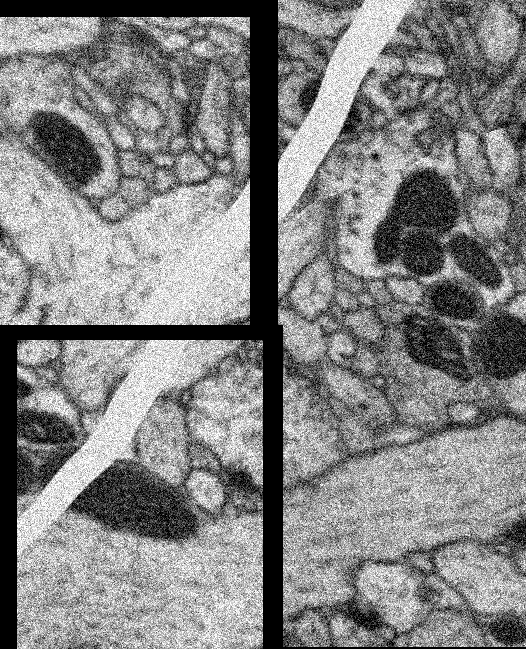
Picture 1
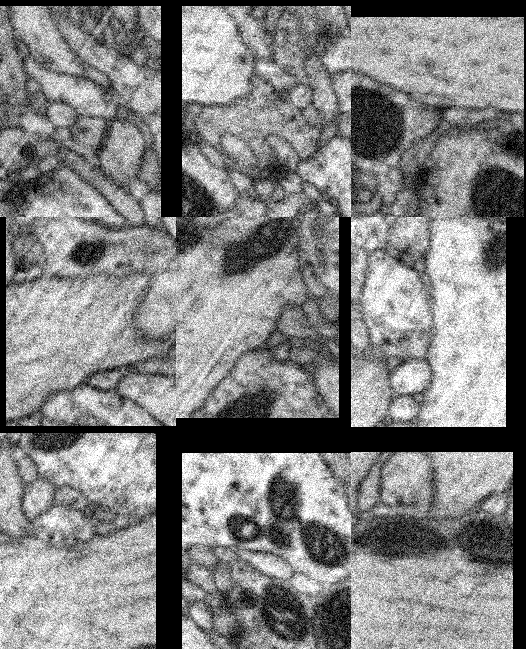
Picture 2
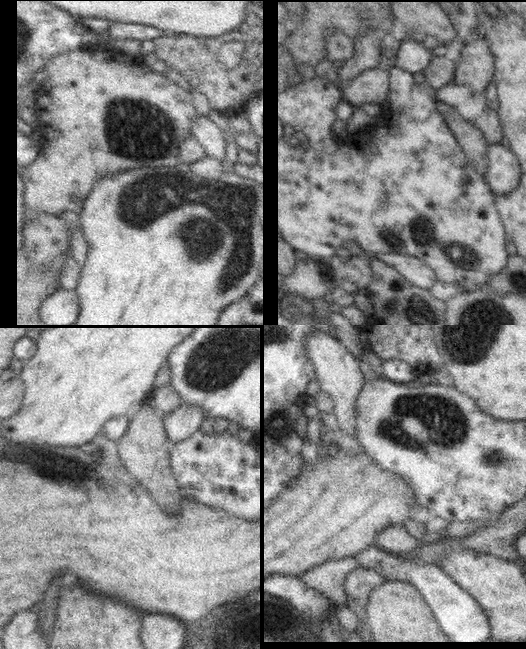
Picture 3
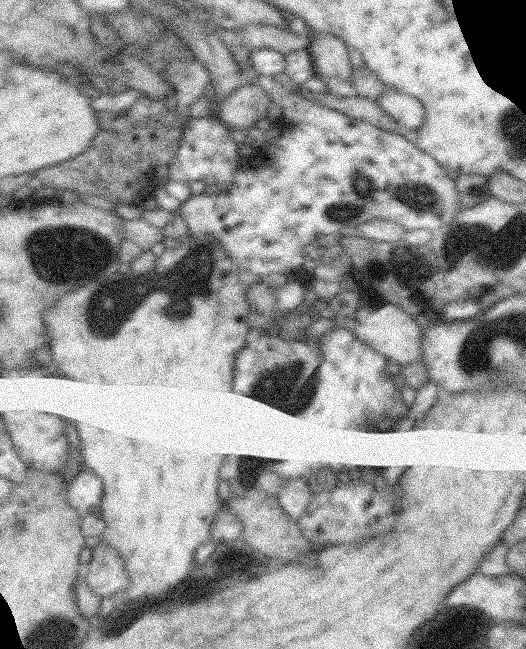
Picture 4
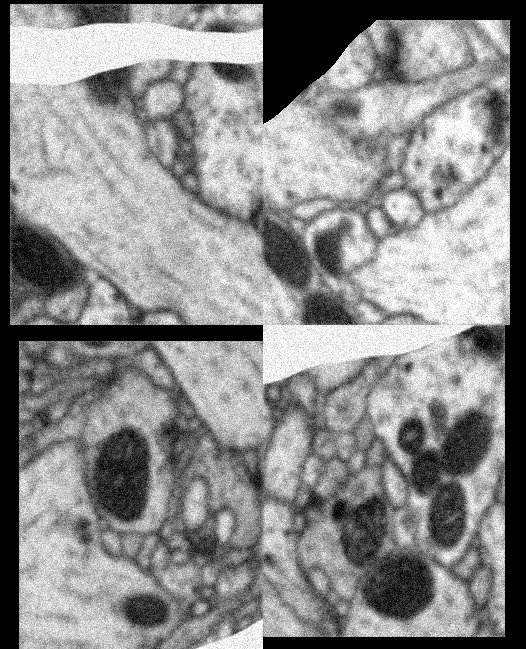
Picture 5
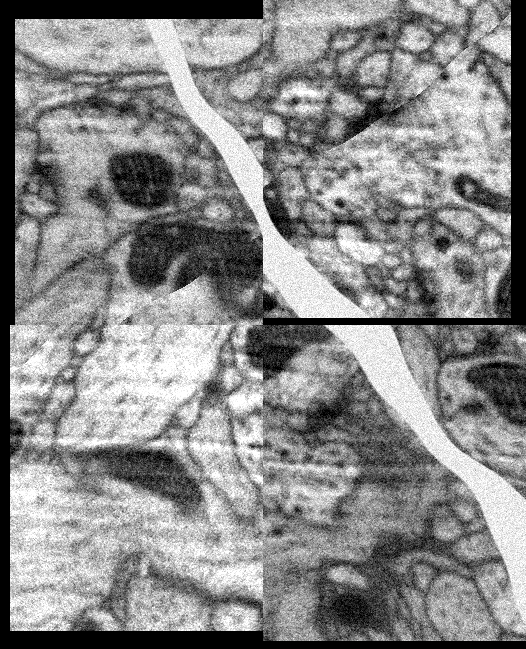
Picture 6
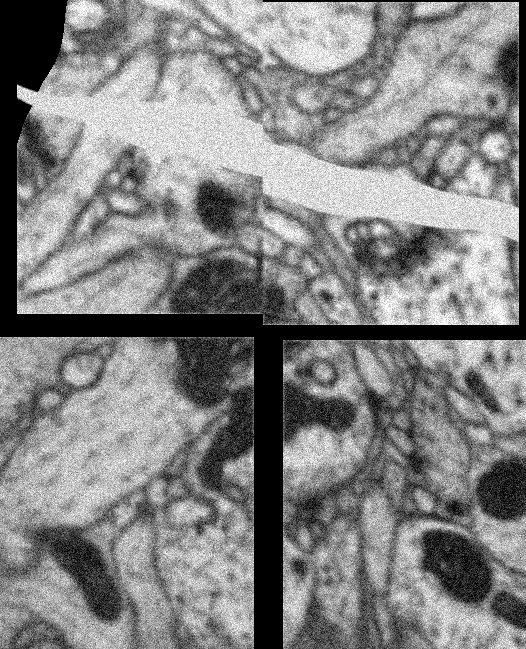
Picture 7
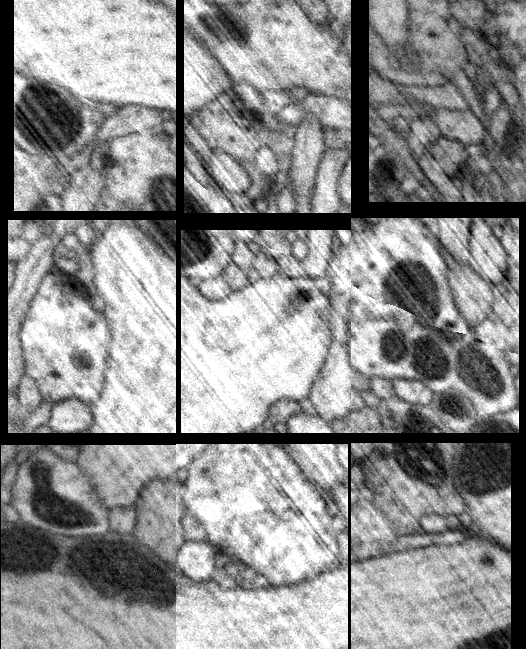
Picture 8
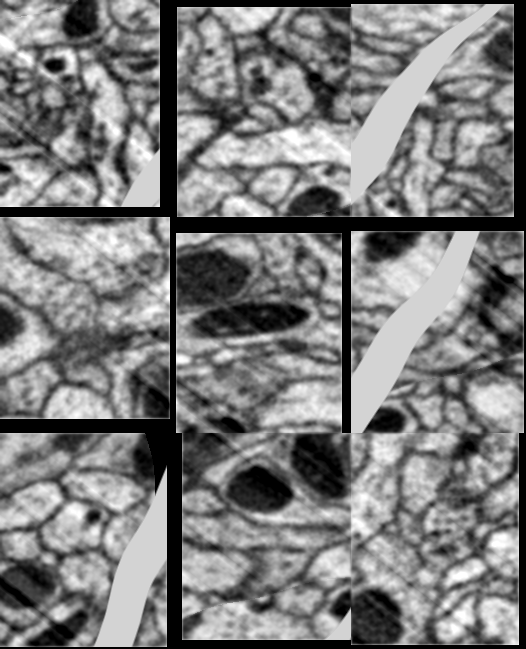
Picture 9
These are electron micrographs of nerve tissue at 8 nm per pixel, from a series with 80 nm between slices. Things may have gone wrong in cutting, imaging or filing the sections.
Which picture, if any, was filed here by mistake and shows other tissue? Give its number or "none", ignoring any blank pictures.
9

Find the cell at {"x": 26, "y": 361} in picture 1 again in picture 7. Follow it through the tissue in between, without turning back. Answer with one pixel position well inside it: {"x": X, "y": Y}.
{"x": 81, "y": 372}

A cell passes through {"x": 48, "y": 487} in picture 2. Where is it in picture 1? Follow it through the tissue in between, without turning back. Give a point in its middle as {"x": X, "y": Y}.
{"x": 207, "y": 489}

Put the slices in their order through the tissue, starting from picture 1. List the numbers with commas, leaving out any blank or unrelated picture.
1, 8, 5, 2, 4, 3, 6, 7

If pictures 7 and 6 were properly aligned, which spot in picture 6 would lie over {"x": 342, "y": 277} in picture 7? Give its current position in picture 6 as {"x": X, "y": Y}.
{"x": 329, "y": 158}

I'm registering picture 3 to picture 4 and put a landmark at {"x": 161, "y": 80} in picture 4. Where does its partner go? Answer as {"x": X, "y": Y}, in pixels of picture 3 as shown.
{"x": 307, "y": 20}

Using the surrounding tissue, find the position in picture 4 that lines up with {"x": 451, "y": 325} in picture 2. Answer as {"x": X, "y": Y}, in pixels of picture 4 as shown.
{"x": 96, "y": 433}

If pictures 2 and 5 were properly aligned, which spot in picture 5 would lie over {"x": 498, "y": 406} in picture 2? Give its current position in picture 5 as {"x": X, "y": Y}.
{"x": 433, "y": 292}

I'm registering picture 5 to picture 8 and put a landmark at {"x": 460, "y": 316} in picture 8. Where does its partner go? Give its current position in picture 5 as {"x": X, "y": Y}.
{"x": 488, "y": 491}

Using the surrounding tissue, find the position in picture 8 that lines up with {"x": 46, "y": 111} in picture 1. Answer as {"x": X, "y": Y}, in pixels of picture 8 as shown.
{"x": 170, "y": 176}

